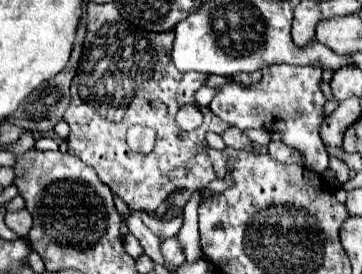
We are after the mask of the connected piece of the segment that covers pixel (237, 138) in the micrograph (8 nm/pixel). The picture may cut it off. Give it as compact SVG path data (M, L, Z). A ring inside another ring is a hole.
M229 127L221 137L223 137L223 141L225 141L227 147L235 147L235 149L246 151L253 149L251 141L239 129L235 129L235 127Z

